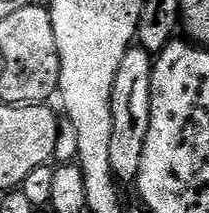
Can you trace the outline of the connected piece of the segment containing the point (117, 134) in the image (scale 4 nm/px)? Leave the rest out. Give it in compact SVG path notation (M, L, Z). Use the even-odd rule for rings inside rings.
M131 46L119 65L119 73L115 73L115 85L111 93L111 173L118 184L136 184L139 173L139 161L143 161L143 145L147 145L147 133L151 130L151 77L155 59L148 51L139 46Z

